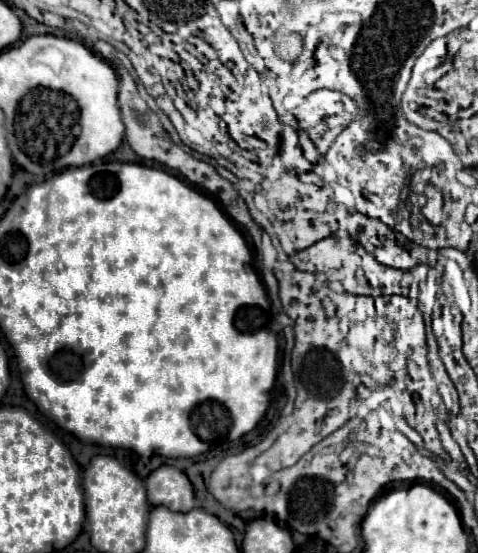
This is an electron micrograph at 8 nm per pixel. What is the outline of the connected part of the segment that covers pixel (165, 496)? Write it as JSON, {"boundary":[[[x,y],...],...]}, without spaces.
{"boundary":[[[161,465],[147,477],[145,487],[151,505],[163,505],[181,513],[193,509],[193,485],[189,483],[187,475],[175,467]]]}

